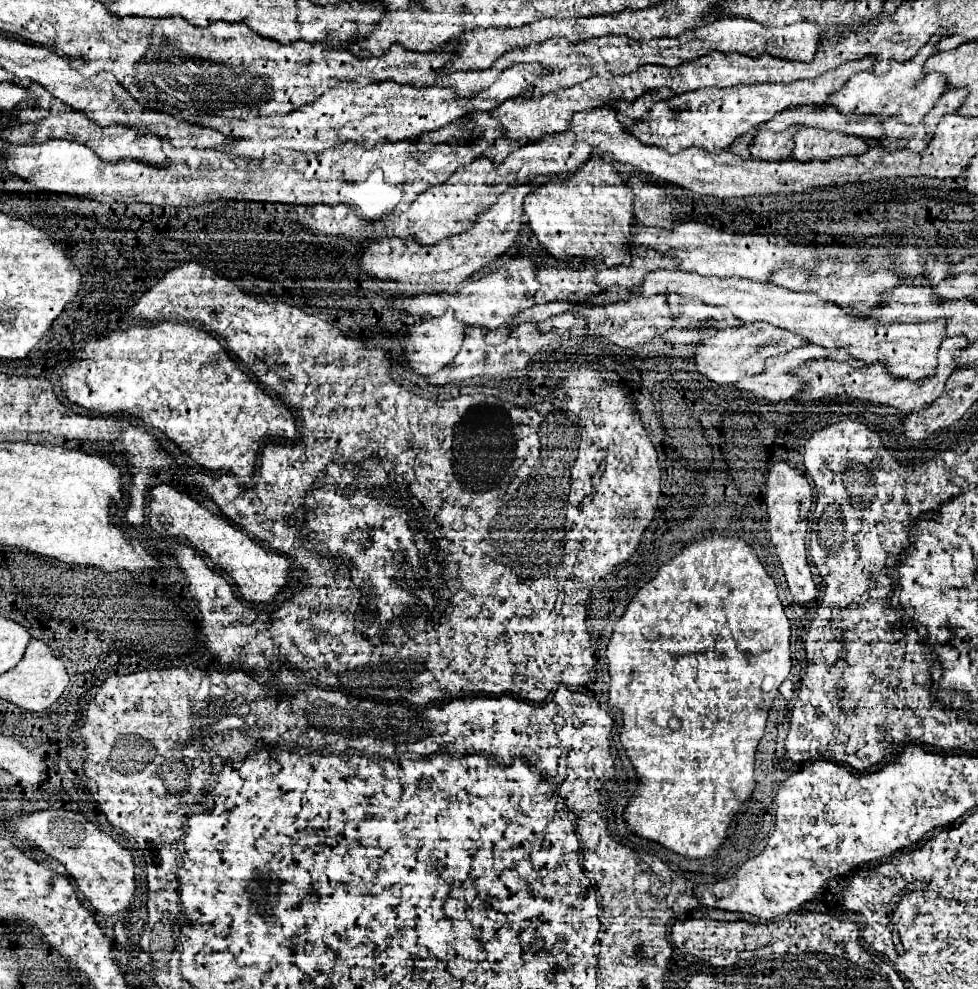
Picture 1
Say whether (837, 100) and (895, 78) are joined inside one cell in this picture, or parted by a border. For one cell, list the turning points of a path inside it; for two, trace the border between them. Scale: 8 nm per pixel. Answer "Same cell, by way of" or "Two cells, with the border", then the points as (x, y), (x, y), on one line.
Same cell, by way of (850, 98)

